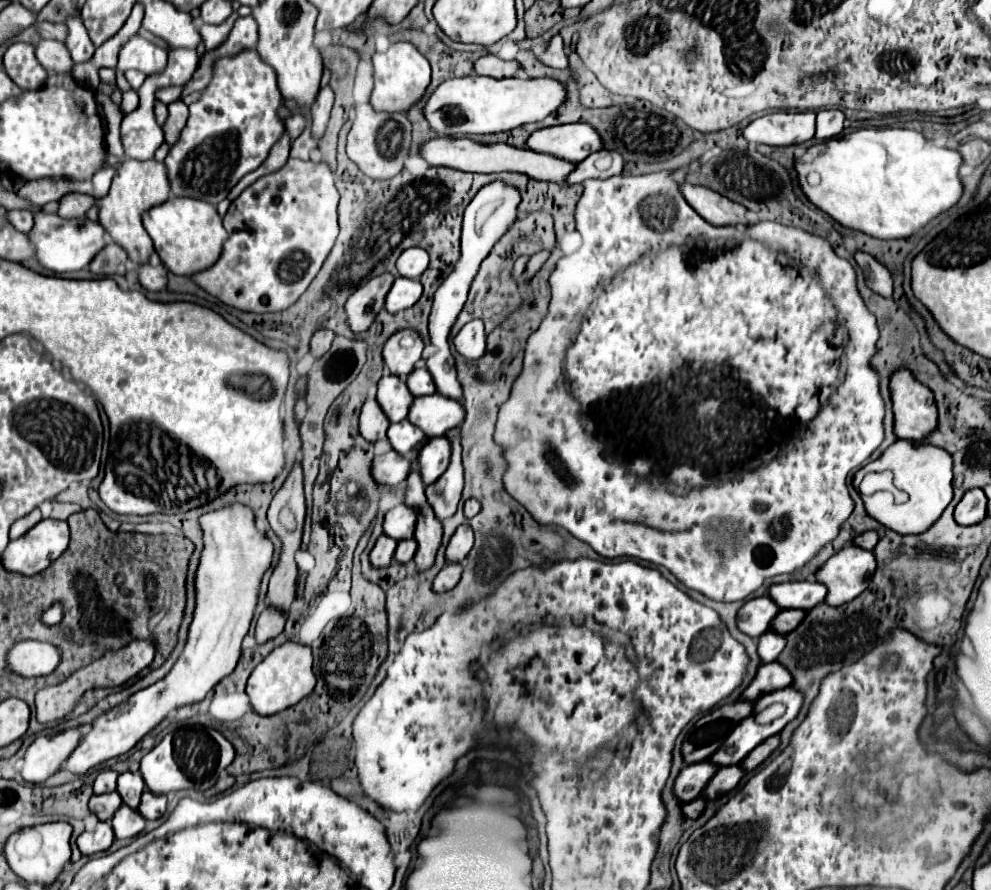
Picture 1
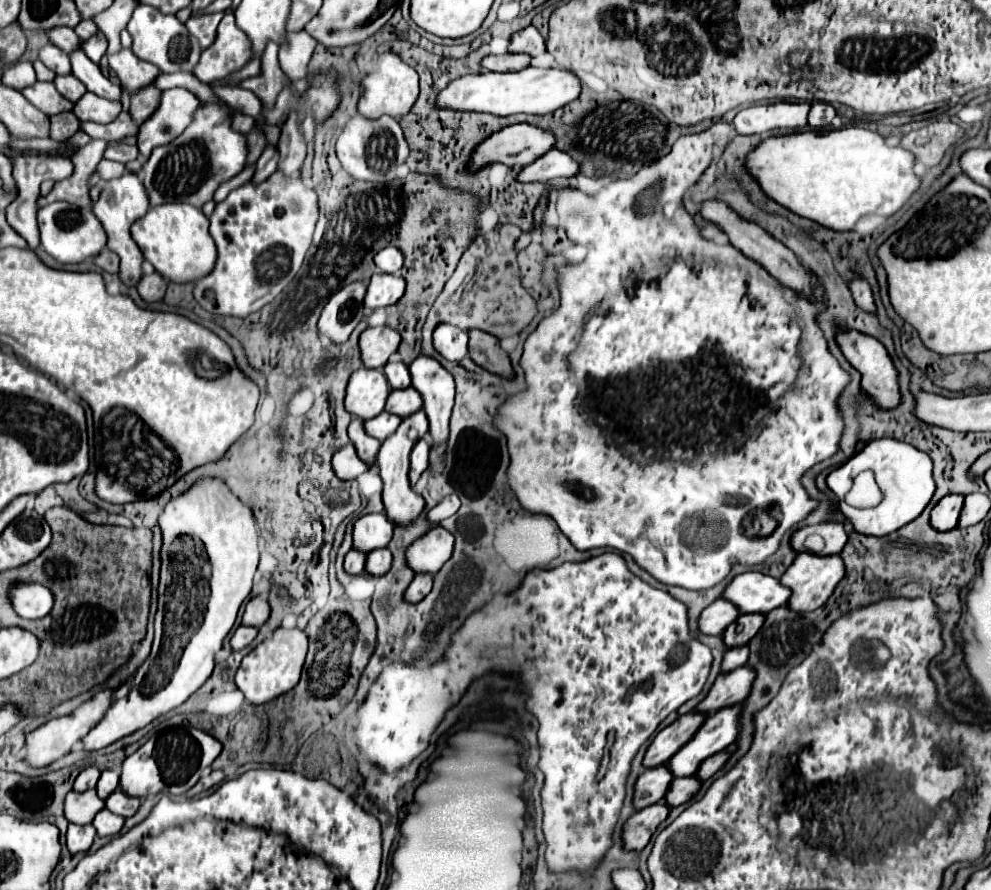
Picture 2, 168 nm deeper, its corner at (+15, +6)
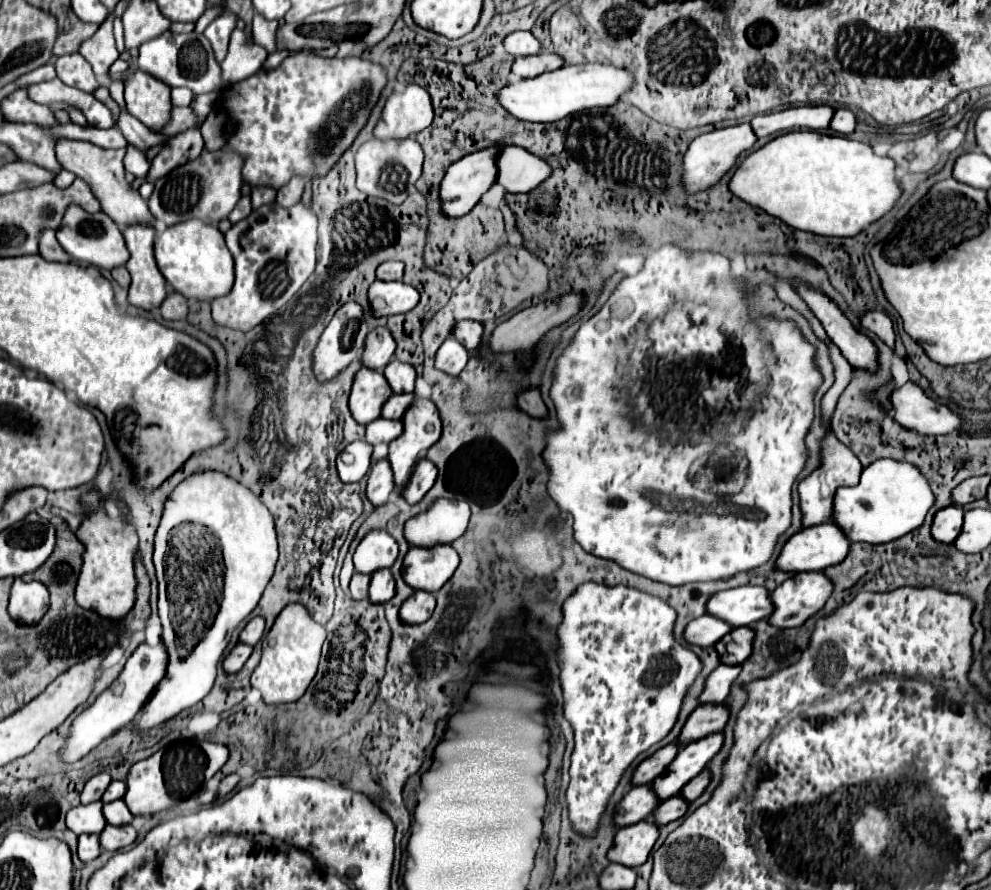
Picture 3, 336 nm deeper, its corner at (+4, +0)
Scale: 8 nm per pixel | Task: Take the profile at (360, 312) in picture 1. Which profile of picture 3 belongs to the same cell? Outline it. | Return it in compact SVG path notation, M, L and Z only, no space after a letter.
M348 301L346 305L342 305L336 315L332 317L332 321L328 323L328 327L324 329L318 347L314 349L314 375L318 381L328 381L332 379L336 373L340 373L344 367L350 365L350 361L354 357L360 355L360 351L364 349L364 341L368 335L368 327L364 321L364 309L360 303L356 301Z

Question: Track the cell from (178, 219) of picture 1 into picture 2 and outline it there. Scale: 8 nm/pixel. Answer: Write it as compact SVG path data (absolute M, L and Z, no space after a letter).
M167 203L153 207L147 215L133 223L131 235L143 257L155 267L155 271L173 283L195 283L209 275L217 261L215 241L209 235L209 219L201 209L189 203Z

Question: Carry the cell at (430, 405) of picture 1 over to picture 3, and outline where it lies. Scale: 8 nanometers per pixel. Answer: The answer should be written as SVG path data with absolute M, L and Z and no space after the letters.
M404 393L404 395L392 395L384 407L382 407L382 417L386 419L402 419L402 415L406 413L406 409L412 405L414 401L414 393Z

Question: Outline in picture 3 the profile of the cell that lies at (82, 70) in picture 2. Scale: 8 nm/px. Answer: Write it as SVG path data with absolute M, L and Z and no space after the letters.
M124 109L118 115L118 129L124 133L126 141L134 147L138 147L140 151L152 147L152 145L160 145L162 143L162 135L150 131L146 125L142 125L136 117L130 117L130 113Z

